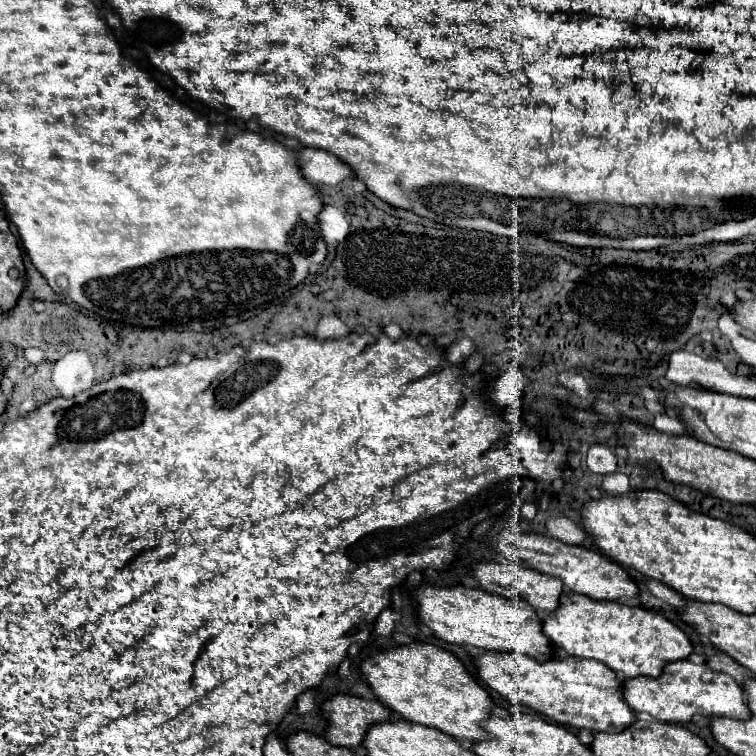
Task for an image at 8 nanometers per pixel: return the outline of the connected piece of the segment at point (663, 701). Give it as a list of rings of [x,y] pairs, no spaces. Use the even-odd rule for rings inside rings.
[[[688,659],[668,663],[658,679],[634,677],[632,681],[626,681],[622,693],[626,703],[634,711],[648,713],[650,717],[662,723],[688,723],[694,715],[702,715],[706,719],[732,717],[742,721],[750,717],[744,689],[730,675],[715,673],[706,663],[696,664]]]

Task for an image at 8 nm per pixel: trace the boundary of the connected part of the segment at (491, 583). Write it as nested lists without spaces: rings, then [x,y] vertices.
[[[478,563],[472,569],[474,579],[488,591],[500,597],[510,597],[510,599],[522,599],[530,603],[536,611],[556,611],[560,605],[560,595],[564,593],[564,583],[556,577],[532,571],[532,569],[520,569],[514,565],[500,565],[500,563]]]

